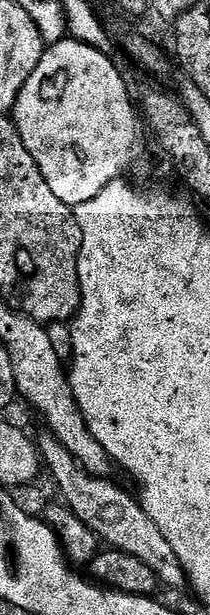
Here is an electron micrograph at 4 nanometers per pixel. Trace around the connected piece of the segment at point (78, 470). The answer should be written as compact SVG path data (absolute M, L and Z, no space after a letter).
M50 433L38 436L37 446L40 458L46 468L48 465L49 475L55 482L64 504L108 548L133 553L133 557L145 561L145 565L149 565L149 569L153 569L153 573L159 576L164 584L188 582L187 572L184 571L181 561L177 561L177 553L173 553L169 541L165 541L165 533L161 533L161 529L153 525L153 517L145 513L145 509L132 492L130 495L125 488L110 483L110 478L89 474Z

